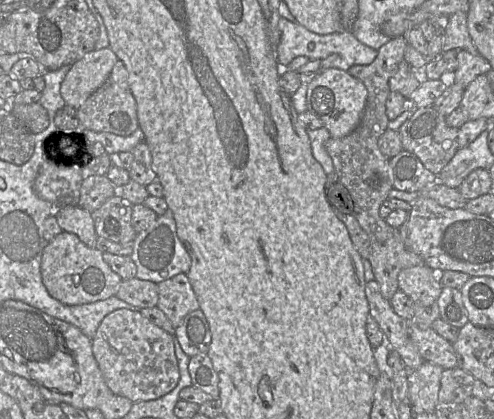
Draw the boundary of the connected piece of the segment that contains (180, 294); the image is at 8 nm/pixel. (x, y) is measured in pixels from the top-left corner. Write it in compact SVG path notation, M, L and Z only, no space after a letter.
M185 273L157 285L157 307L164 312L174 328L180 325L187 314L199 309L199 302Z

